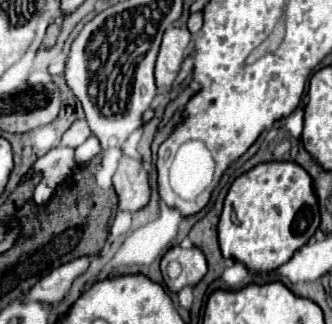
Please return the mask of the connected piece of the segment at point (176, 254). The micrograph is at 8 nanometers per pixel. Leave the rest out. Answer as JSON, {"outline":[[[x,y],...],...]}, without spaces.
{"outline":[[[174,245],[172,249],[168,249],[168,253],[162,257],[162,271],[166,271],[166,265],[170,261],[178,261],[182,265],[182,273],[178,279],[164,279],[164,283],[168,285],[170,291],[180,291],[184,285],[196,285],[204,275],[206,275],[206,257],[198,247],[190,247],[190,249],[182,249],[180,245]]]}

